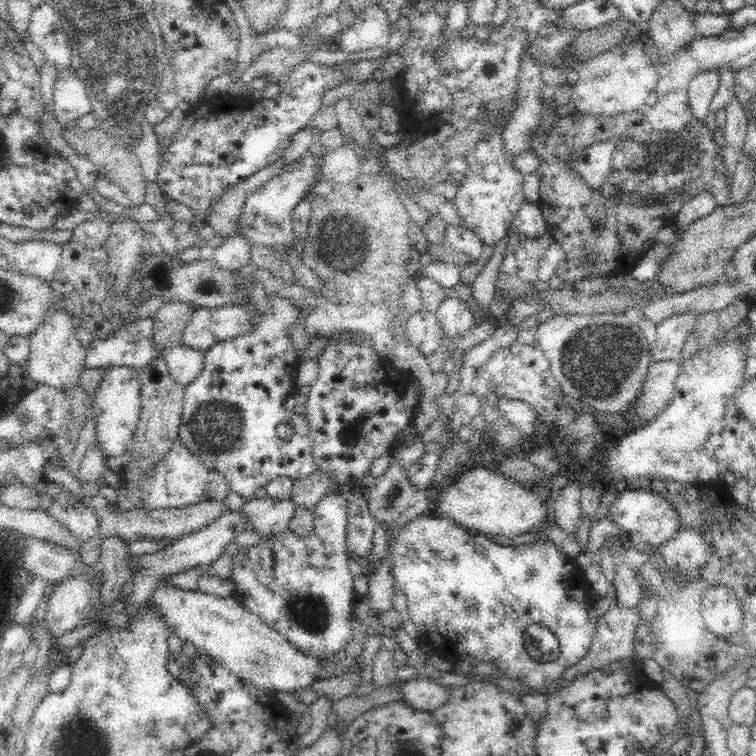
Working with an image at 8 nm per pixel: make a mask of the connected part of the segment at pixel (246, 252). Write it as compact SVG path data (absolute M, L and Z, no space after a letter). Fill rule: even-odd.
M232 234L222 239L212 258L218 263L218 267L228 271L239 271L242 266L252 263L250 255L251 242L244 235Z

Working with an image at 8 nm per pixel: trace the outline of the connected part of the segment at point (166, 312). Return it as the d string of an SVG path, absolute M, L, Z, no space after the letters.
M168 301L154 307L154 347L156 354L154 360L157 360L166 349L176 345L182 345L182 336L184 328L196 310L192 302Z

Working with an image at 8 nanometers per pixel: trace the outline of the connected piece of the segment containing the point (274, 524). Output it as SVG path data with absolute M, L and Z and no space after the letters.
M255 497L245 501L240 513L250 522L251 528L262 538L289 531L289 525L298 506L292 499L272 499Z

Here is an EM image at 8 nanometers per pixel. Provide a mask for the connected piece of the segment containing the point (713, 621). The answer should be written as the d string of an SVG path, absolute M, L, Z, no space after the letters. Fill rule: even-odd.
M718 585L718 588L704 592L700 600L700 610L708 630L716 636L730 636L732 632L740 635L744 614L730 587Z

